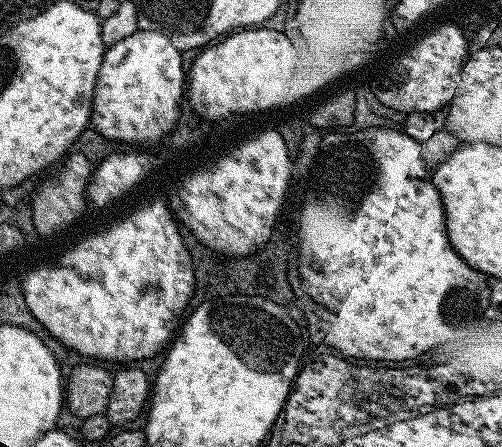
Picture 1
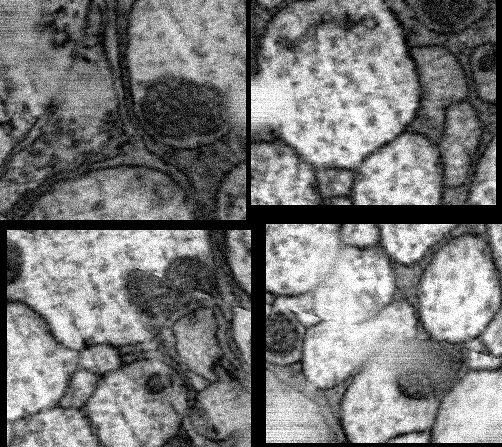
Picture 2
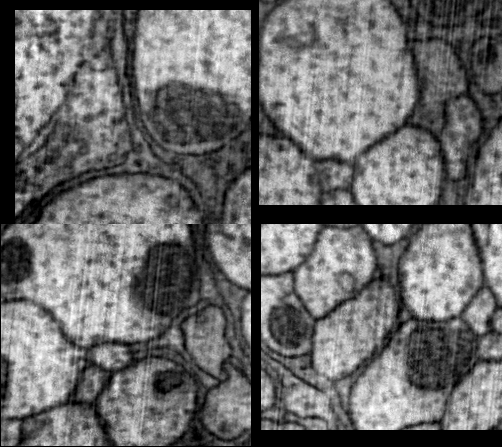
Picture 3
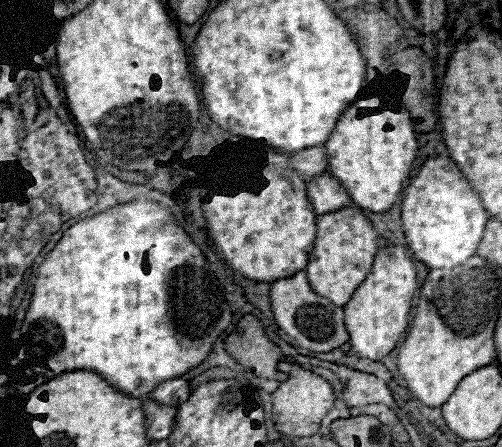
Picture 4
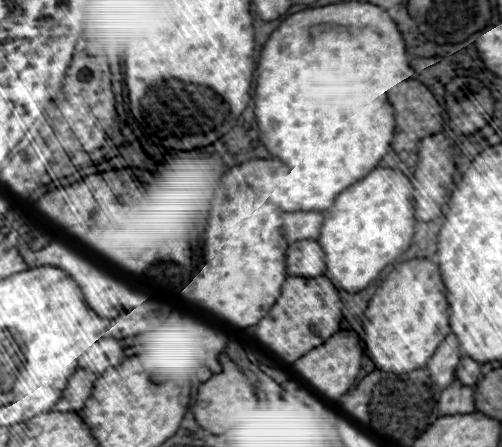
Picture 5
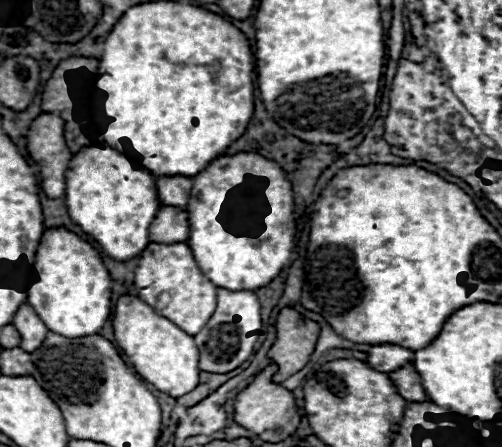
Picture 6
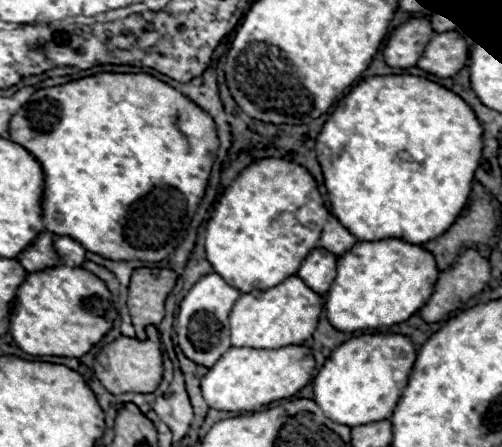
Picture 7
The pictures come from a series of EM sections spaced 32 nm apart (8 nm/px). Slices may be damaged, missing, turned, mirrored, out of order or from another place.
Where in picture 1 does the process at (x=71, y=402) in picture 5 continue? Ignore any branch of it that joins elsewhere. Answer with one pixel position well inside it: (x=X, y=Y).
(x=436, y=149)

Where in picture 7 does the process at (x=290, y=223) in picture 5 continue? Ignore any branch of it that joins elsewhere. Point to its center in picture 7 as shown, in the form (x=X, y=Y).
(x=338, y=240)

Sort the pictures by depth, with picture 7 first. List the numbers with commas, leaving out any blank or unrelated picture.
7, 4, 1, 6, 3, 2, 5

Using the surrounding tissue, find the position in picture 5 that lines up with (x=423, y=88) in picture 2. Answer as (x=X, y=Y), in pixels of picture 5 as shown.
(x=396, y=120)

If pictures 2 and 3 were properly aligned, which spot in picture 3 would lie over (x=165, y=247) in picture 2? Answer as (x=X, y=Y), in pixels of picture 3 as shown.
(x=145, y=234)

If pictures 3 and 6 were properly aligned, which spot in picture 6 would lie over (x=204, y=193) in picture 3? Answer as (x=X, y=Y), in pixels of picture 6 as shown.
(x=312, y=184)

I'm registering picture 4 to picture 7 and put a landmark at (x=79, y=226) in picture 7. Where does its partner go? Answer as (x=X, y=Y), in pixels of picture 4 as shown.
(x=159, y=368)

